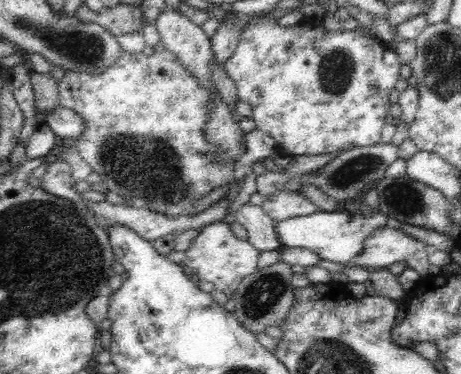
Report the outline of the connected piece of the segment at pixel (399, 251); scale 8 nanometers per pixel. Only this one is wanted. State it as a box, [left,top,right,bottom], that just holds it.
[345,226,441,277]

